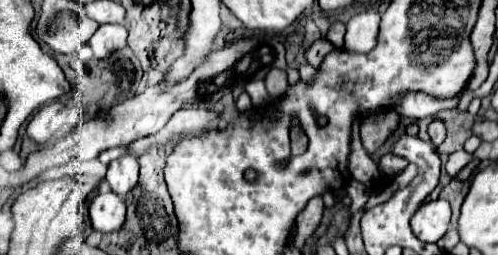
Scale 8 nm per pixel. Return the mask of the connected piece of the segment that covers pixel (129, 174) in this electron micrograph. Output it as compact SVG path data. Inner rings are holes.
M125 155L115 161L111 161L107 175L105 175L109 187L113 193L119 193L121 197L127 195L139 181L139 163L135 157Z

